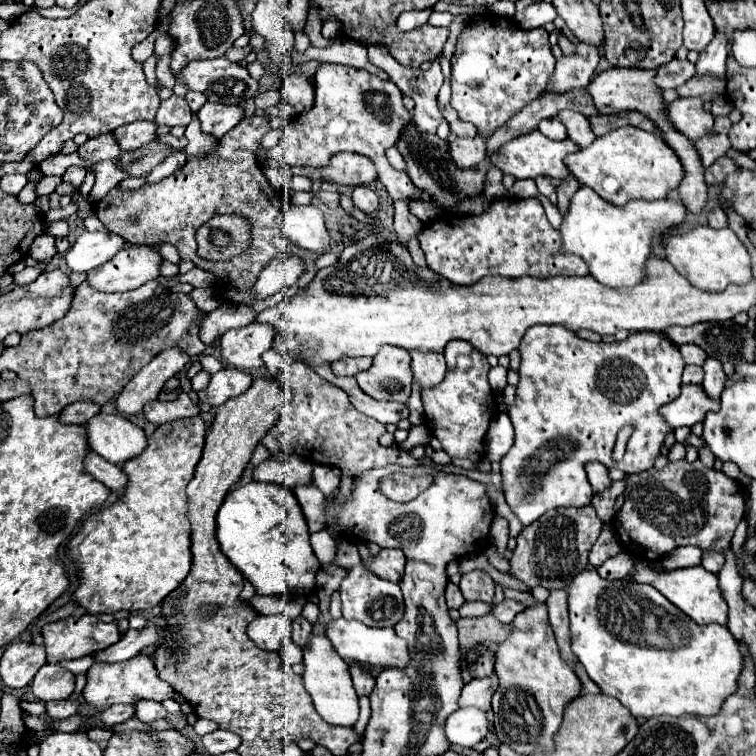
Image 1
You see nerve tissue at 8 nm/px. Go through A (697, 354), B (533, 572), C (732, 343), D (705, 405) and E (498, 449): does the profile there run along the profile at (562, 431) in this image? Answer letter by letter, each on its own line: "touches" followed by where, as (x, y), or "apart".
A: touches (682, 356)
B: touches (557, 507)
C: touches (670, 340)
D: touches (667, 403)
E: touches (513, 435)

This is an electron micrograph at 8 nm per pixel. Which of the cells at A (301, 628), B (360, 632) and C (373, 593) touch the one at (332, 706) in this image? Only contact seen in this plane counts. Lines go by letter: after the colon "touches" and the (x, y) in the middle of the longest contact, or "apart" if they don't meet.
A: touches (306, 643)
B: touches (334, 649)
C: apart

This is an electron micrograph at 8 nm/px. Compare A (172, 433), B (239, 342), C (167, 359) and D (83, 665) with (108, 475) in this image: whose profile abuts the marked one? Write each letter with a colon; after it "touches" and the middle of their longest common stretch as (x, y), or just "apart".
A: touches (127, 480)
B: apart
C: apart
D: apart

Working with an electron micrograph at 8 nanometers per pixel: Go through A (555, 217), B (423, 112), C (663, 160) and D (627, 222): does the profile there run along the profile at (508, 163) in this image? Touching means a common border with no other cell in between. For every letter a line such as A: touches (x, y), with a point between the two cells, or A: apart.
A: apart
B: apart
C: touches (566, 164)
D: apart

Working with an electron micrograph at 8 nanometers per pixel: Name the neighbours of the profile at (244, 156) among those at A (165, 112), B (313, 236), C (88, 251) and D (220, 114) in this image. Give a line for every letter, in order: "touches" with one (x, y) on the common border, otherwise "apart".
A: apart
B: touches (297, 245)
C: touches (119, 233)
D: touches (231, 129)

